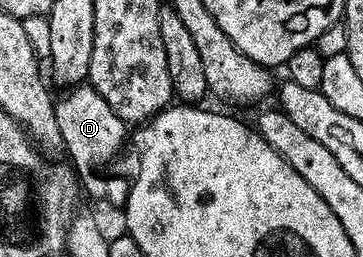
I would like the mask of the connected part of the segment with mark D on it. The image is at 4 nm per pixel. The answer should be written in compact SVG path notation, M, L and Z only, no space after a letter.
M80 85L64 90L62 94L63 96L58 96L55 104L57 125L63 138L62 150L67 151L68 157L71 158L70 166L77 172L82 190L84 187L93 198L104 199L107 203L126 204L128 180L123 180L119 175L98 175L95 170L105 166L122 149L127 131L129 135L128 124L124 123L121 117L117 117L113 109L109 109L109 101L105 101L105 97L101 97L95 87Z

